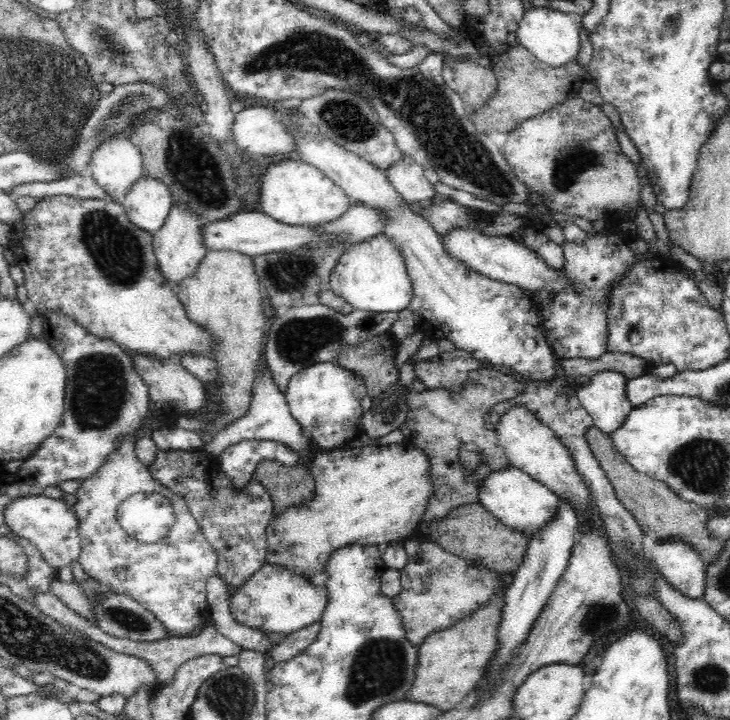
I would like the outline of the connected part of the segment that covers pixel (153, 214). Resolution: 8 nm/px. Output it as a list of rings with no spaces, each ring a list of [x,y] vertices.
[[[148,174],[129,187],[120,203],[132,225],[152,234],[164,225],[174,204],[166,183]]]

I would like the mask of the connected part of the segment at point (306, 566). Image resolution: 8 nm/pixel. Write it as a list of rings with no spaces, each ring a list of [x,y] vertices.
[[[404,440],[391,445],[352,450],[351,447],[330,449],[310,460],[308,467],[315,478],[313,494],[303,503],[292,503],[282,513],[273,514],[265,528],[268,543],[266,562],[286,568],[292,575],[311,579],[322,577],[327,561],[336,549],[346,545],[374,546],[410,537],[418,528],[431,495],[429,460],[422,449]]]

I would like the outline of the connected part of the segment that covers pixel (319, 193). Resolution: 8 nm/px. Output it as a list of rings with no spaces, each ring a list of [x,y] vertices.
[[[282,160],[270,164],[260,174],[260,206],[262,212],[289,226],[327,225],[336,221],[349,209],[349,196],[320,169],[298,160]]]

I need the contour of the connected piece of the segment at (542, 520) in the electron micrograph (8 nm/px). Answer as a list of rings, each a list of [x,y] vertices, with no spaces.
[[[504,466],[488,471],[477,488],[477,500],[500,522],[515,530],[526,531],[530,538],[544,527],[557,508],[558,496],[538,479],[514,466]]]

